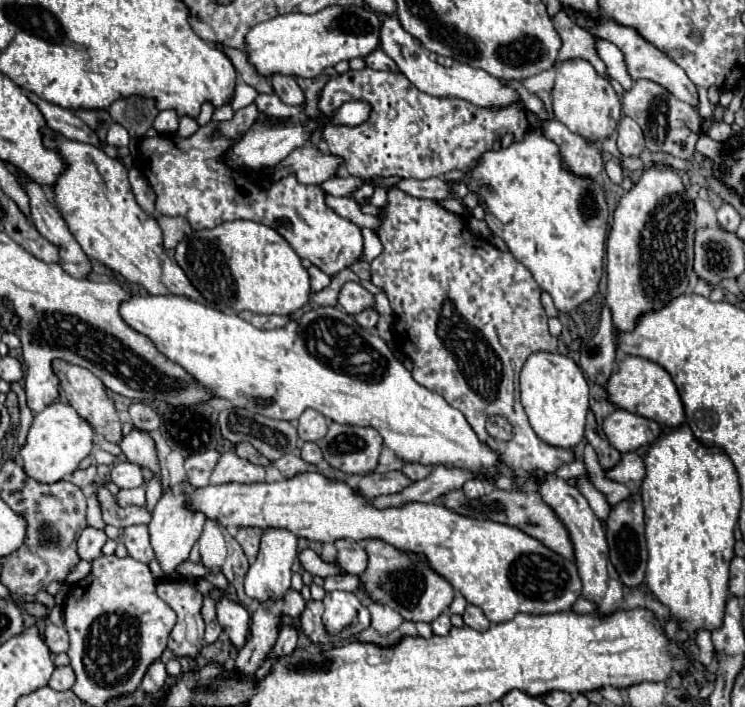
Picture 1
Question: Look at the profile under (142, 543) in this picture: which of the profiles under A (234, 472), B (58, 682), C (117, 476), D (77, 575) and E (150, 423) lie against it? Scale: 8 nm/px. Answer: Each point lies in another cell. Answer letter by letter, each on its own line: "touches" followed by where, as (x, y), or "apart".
A: apart
B: apart
C: apart
D: apart
E: apart

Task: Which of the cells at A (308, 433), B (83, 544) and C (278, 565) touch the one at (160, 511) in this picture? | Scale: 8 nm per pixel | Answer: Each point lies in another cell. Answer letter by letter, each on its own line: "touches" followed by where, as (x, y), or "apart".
A: apart
B: apart
C: apart

